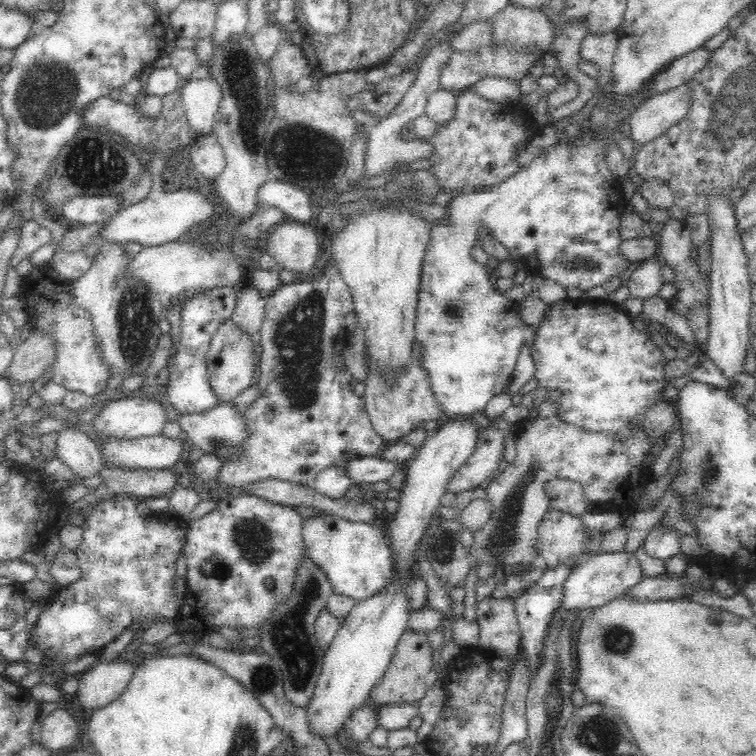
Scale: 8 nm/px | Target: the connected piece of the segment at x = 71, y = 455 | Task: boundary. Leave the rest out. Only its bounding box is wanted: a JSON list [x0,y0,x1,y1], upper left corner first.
[57,429,104,478]

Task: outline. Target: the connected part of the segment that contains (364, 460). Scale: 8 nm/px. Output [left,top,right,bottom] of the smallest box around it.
[344,455,397,486]

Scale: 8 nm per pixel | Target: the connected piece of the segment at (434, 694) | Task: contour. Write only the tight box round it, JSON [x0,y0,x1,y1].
[417,678,444,743]

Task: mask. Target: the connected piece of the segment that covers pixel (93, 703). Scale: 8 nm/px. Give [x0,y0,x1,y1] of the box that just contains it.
[72,659,136,711]

